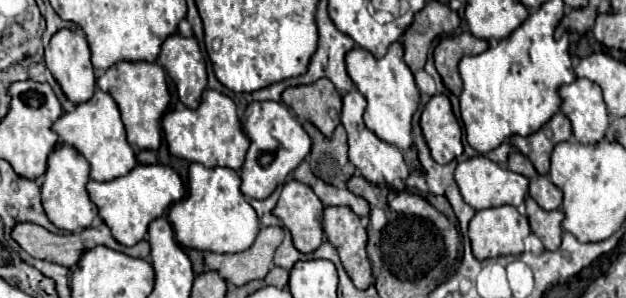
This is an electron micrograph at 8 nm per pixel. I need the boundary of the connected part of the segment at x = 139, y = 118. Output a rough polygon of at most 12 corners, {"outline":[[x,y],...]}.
{"outline":[[118,62],[97,79],[128,142],[158,150],[170,102],[158,62]]}

